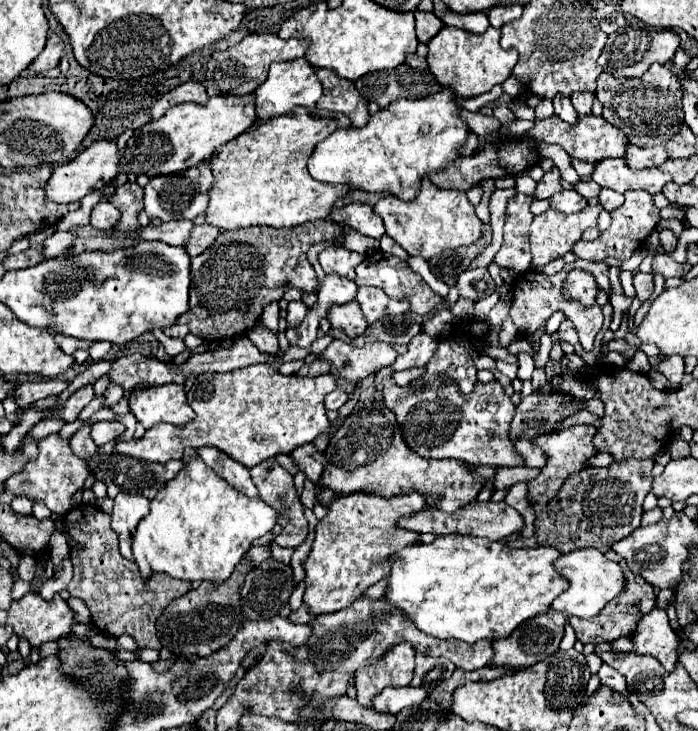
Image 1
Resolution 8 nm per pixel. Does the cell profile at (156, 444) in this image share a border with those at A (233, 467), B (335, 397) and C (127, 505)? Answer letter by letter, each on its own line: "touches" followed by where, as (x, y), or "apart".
A: touches (225, 453)
B: touches (325, 397)
C: apart

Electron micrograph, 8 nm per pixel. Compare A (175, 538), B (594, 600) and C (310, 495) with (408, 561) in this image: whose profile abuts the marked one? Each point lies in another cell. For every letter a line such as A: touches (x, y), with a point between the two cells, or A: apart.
A: apart
B: touches (564, 577)
C: apart

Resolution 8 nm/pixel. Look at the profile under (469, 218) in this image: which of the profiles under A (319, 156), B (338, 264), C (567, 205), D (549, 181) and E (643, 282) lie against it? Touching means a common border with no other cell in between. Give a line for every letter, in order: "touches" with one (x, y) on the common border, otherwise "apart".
A: touches (411, 199)
B: apart
C: apart
D: apart
E: apart

